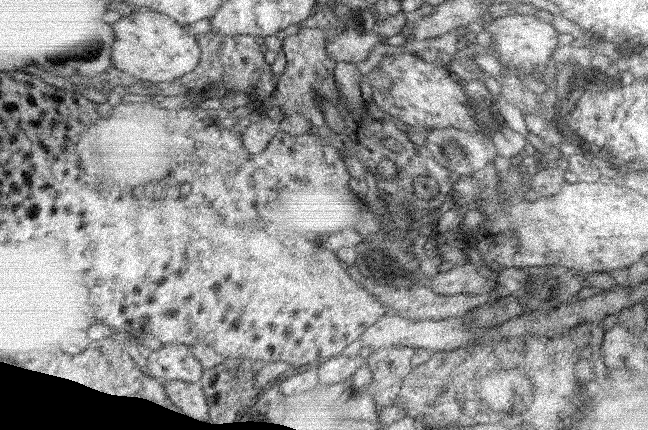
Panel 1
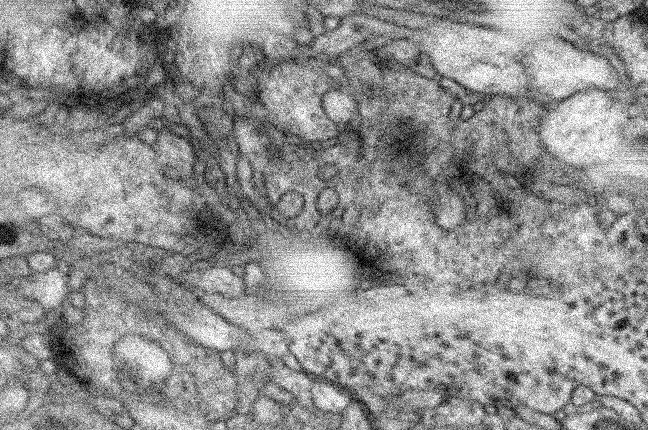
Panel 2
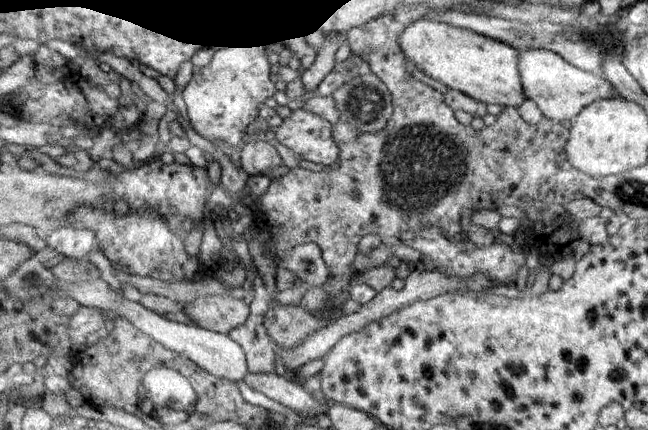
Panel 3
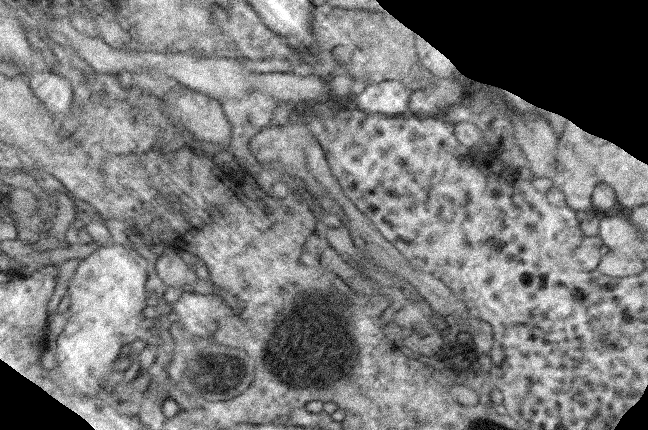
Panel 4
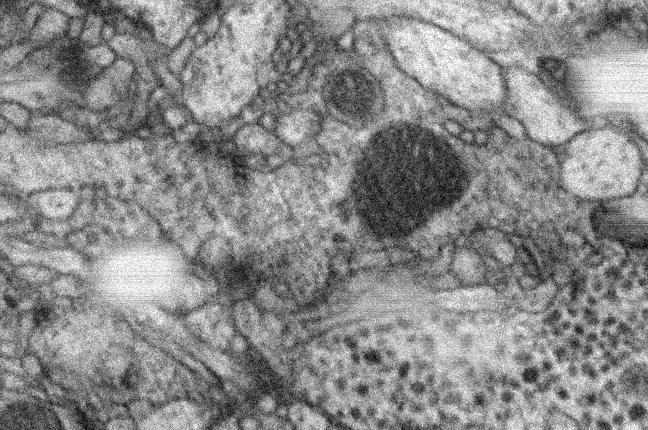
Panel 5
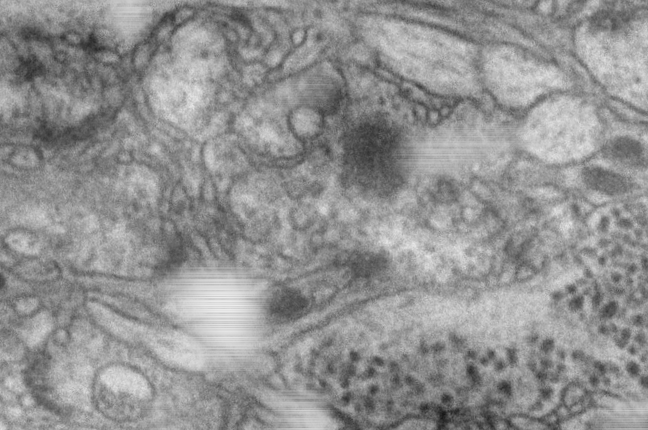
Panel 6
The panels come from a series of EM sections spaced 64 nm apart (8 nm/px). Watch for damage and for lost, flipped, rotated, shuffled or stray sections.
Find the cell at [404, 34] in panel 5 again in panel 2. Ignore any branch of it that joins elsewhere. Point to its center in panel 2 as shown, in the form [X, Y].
[489, 62]

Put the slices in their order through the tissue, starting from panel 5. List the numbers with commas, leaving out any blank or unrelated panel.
5, 4, 3, 6, 2, 1

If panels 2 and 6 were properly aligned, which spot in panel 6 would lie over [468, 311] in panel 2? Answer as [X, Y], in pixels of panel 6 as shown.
[465, 315]

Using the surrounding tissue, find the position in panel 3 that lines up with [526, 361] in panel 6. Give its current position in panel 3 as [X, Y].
[561, 378]

